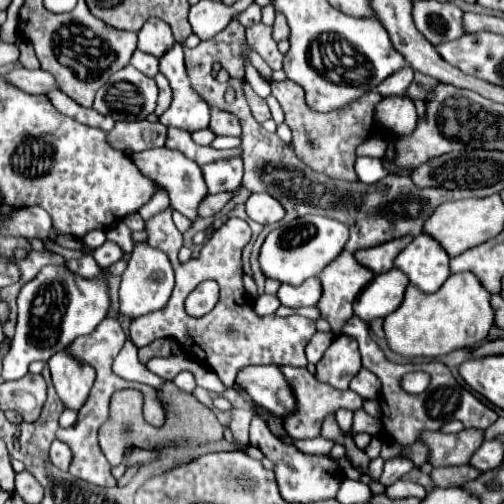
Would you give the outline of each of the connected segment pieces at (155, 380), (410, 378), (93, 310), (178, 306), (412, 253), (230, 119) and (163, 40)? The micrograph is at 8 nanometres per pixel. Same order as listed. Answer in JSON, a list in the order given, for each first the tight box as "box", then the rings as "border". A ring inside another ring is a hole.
[{"box":[112,341,164,387],"border":[[[126,341],[126,345],[122,347],[122,351],[118,353],[118,357],[116,357],[114,363],[112,363],[112,371],[114,371],[118,377],[126,379],[126,381],[140,381],[140,383],[146,383],[146,385],[150,385],[150,387],[160,387],[160,385],[164,385],[164,381],[162,381],[158,375],[150,373],[150,371],[138,361],[138,353],[136,353],[136,351],[138,351],[138,349],[136,349],[130,341]]]},{"box":[402,373,430,393],"border":[[[408,373],[402,377],[402,389],[408,393],[422,393],[430,383],[430,375],[426,373]]]},{"box":[2,261,126,381],"border":[[[118,261],[104,269],[94,279],[84,279],[72,273],[66,265],[48,265],[32,281],[28,281],[18,293],[18,325],[12,339],[12,347],[3,359],[2,378],[14,381],[28,372],[32,361],[48,361],[56,351],[68,347],[76,337],[92,333],[110,309],[108,277],[122,275],[126,269],[124,261]]]},{"box":[129,207,316,387],"border":[[[172,207],[166,211],[154,215],[146,221],[144,231],[148,233],[148,243],[152,247],[158,247],[166,251],[166,255],[172,261],[174,273],[176,273],[176,287],[166,303],[166,307],[136,317],[131,321],[129,335],[137,348],[149,345],[154,339],[170,337],[174,339],[180,349],[210,367],[224,382],[226,387],[232,387],[236,375],[240,369],[248,365],[292,365],[292,367],[306,367],[306,355],[304,347],[310,341],[310,337],[316,333],[316,323],[312,319],[292,315],[292,317],[278,317],[278,315],[266,315],[258,317],[254,313],[252,301],[244,295],[244,269],[242,269],[242,249],[250,241],[252,231],[244,219],[230,217],[208,243],[202,247],[200,255],[196,259],[190,259],[188,263],[178,261],[178,251],[182,247],[182,233],[172,223]],[[206,279],[214,279],[220,285],[220,301],[218,305],[200,319],[188,317],[184,311],[184,299],[188,293],[200,285]]]},{"box":[394,233,450,293],"border":[[[428,233],[414,237],[394,261],[394,265],[408,275],[410,283],[420,287],[424,293],[434,293],[444,285],[450,277],[448,263],[448,253]]]},{"box":[208,109,242,137],"border":[[[212,109],[212,119],[210,119],[208,129],[214,135],[232,135],[232,137],[238,137],[242,133],[238,119],[234,119],[234,115],[230,115],[226,111],[218,111],[218,109]]]},{"box":[138,19,174,59],"border":[[[148,19],[138,31],[138,49],[154,55],[156,59],[160,59],[174,43],[170,25],[162,23],[162,19]]]}]

